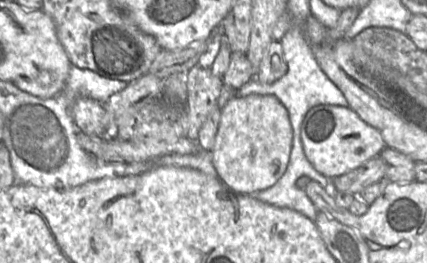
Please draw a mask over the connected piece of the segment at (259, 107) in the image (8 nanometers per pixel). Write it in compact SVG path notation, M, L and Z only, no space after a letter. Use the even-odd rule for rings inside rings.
M274 95L232 97L221 108L211 150L218 178L232 191L249 195L273 186L285 173L292 149L293 129L287 109Z

